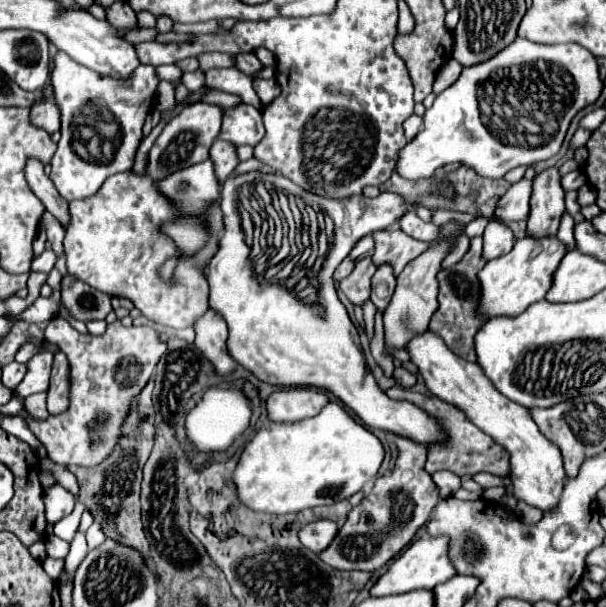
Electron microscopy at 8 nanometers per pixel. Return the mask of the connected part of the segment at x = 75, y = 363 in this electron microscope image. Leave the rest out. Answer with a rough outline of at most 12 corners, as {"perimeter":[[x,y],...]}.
{"perimeter":[[54,317],[70,363],[64,413],[22,417],[48,457],[98,465],[166,343],[150,327],[100,337]]}

